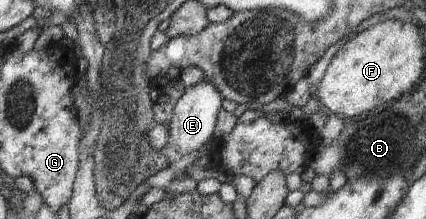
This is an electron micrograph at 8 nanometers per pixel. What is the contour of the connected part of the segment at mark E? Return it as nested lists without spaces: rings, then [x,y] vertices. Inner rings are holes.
[[[206,79],[199,82],[199,84],[195,84],[195,86],[186,87],[183,96],[177,100],[175,108],[173,108],[167,146],[175,150],[177,154],[187,156],[187,154],[197,152],[201,146],[209,140],[211,141],[217,116],[222,109],[222,101],[223,98],[219,94],[219,90],[211,82],[207,82]]]

